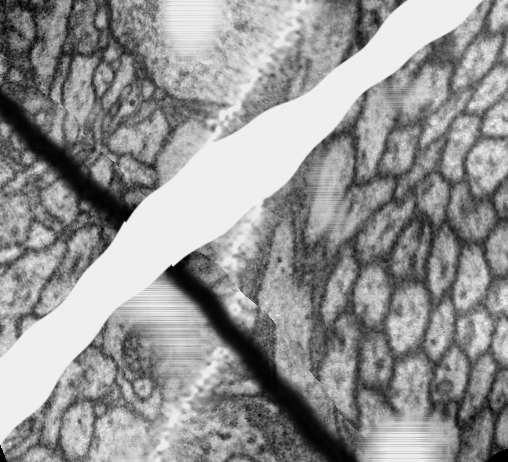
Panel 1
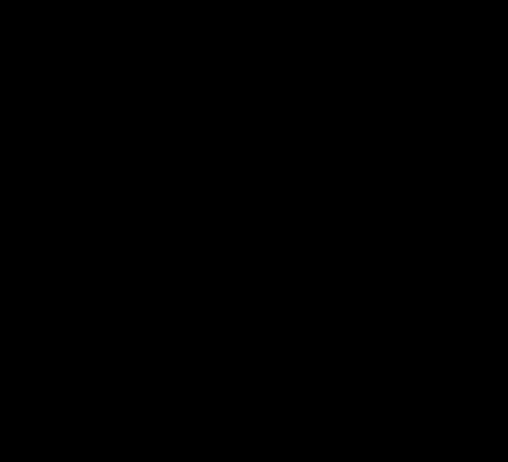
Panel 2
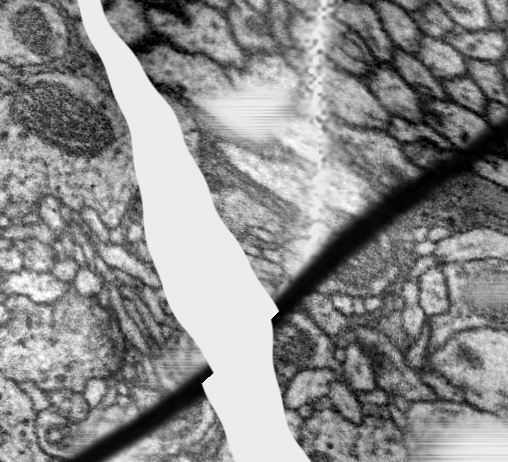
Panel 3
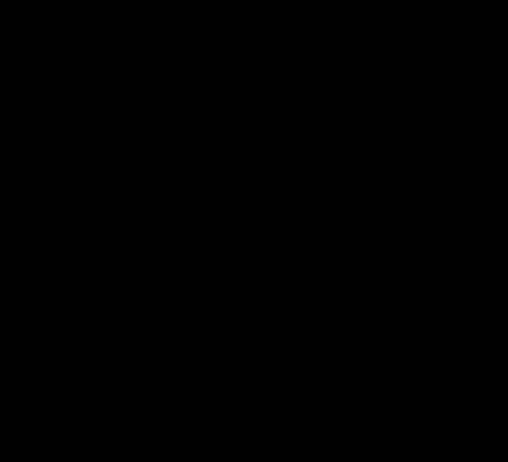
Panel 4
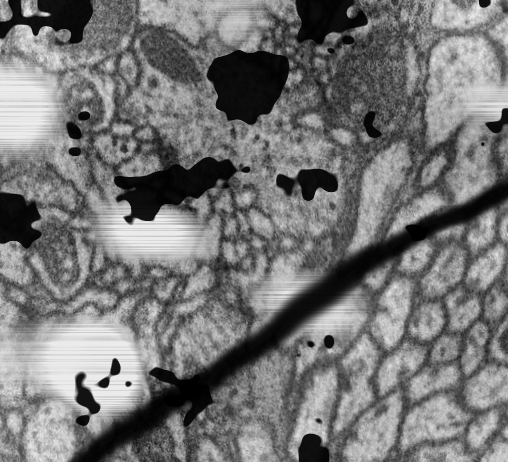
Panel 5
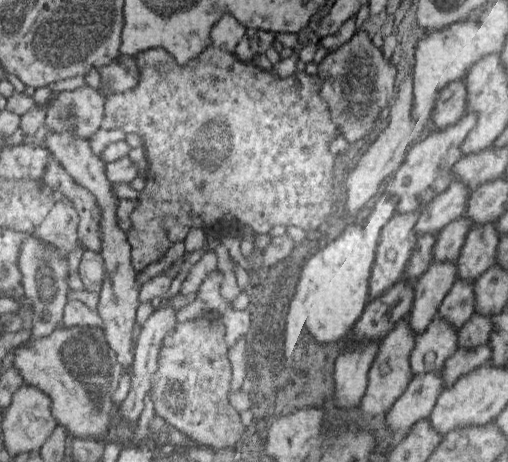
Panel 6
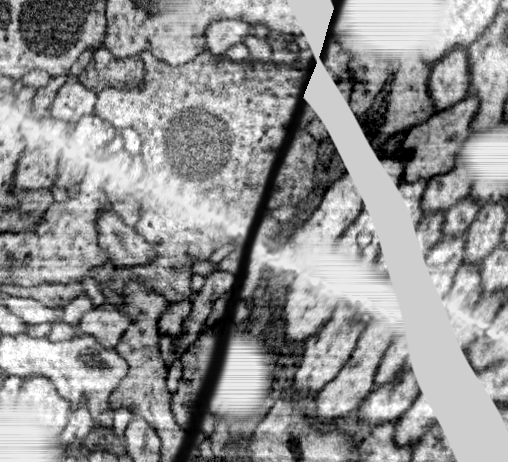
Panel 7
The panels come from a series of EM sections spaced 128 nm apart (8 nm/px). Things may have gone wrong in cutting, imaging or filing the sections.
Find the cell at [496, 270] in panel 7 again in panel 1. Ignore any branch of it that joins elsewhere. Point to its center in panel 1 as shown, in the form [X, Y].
[474, 330]

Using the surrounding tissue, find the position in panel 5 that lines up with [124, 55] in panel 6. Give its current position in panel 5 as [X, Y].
[138, 45]

